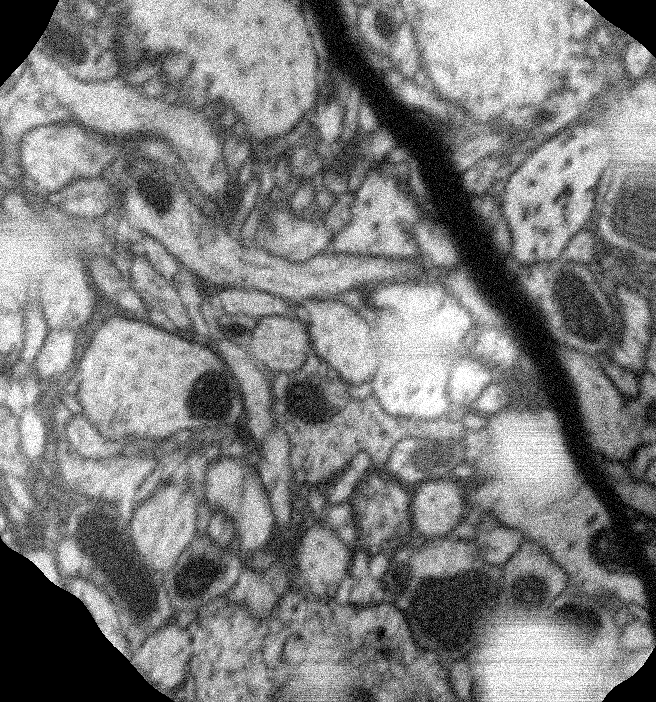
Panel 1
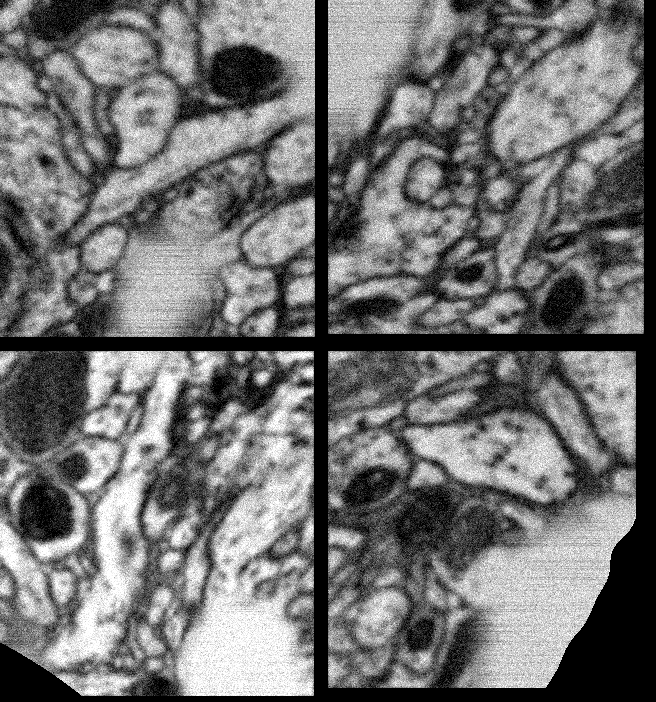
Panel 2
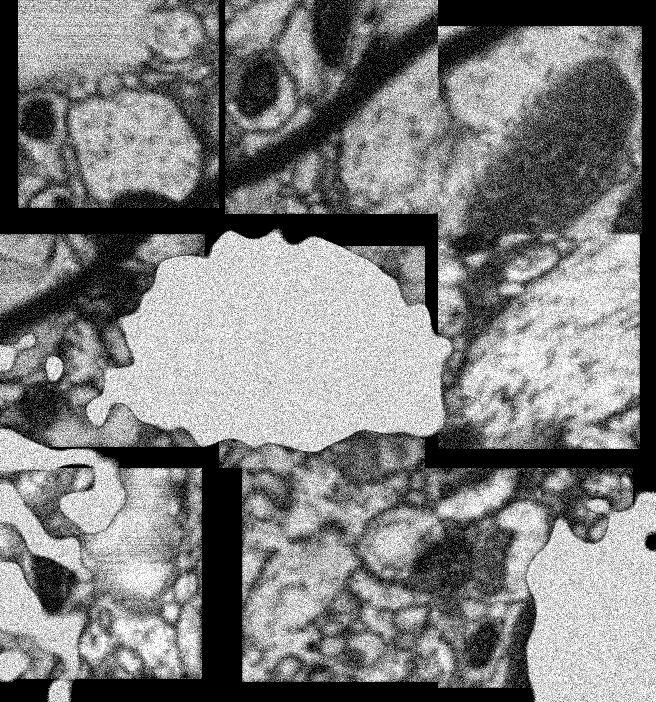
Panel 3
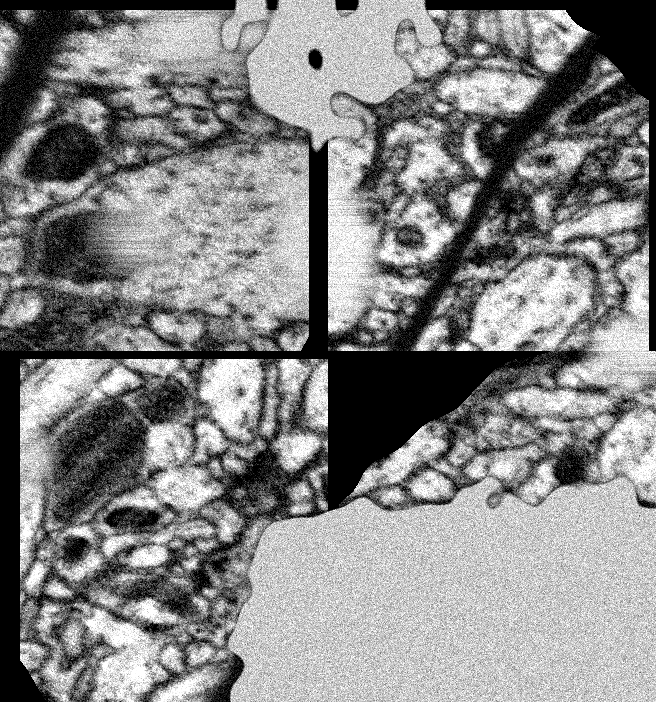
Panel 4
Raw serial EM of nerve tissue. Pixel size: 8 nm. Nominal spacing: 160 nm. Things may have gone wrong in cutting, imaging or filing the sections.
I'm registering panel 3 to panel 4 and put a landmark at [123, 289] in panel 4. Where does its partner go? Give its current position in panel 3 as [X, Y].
[480, 482]

